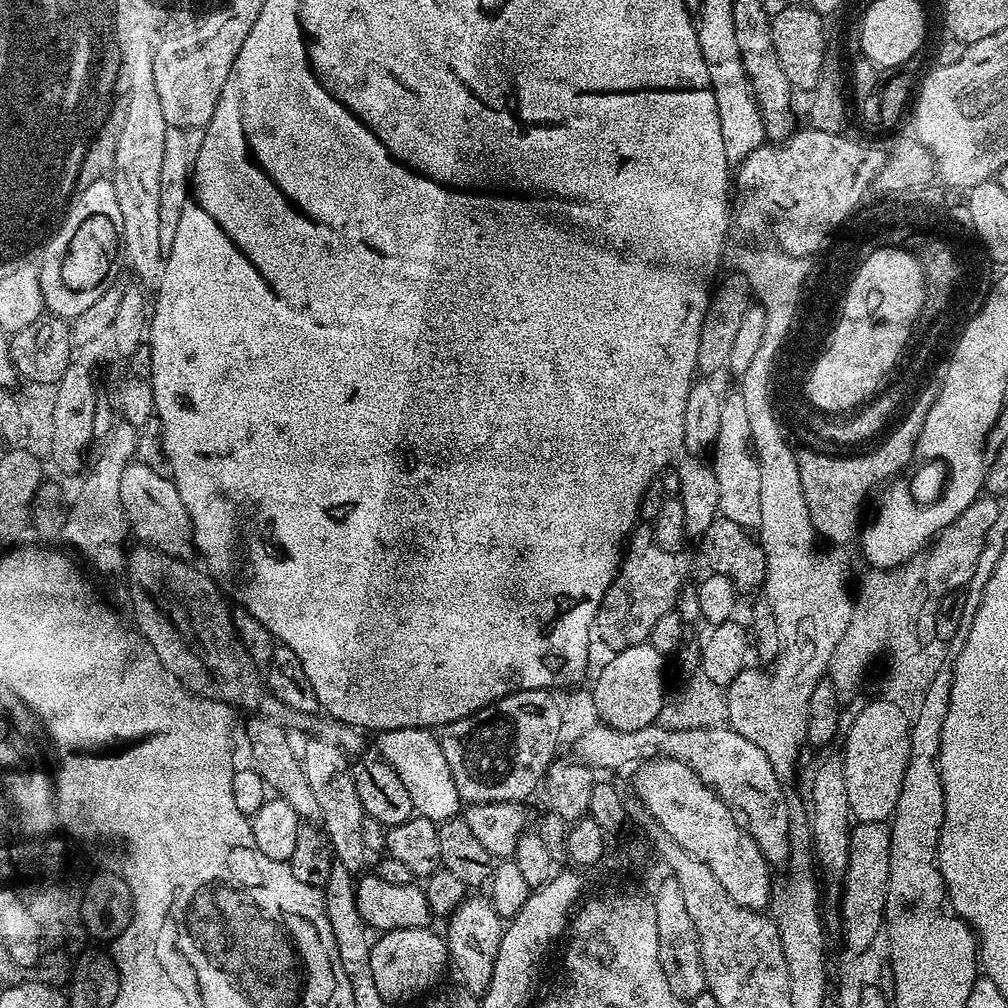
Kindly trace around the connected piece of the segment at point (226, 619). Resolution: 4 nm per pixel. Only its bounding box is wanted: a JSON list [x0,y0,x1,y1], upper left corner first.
[126,544,365,757]

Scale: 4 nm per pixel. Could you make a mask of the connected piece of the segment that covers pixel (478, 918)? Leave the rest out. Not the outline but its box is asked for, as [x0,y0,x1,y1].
[446,895,505,998]

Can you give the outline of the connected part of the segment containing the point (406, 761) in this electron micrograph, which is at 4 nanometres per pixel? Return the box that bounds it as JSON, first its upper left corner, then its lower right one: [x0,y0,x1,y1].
[376,728,462,822]

